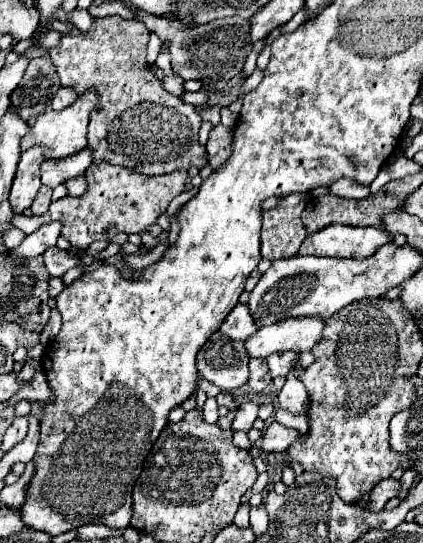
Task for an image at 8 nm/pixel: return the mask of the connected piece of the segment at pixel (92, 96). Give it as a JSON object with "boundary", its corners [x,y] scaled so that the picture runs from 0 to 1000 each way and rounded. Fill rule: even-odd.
{"boundary":[[[222,162],[203,166],[199,173],[184,177],[184,184],[165,195],[156,195],[151,203],[113,203],[104,210],[95,210],[85,217],[85,228],[71,236],[71,243],[52,254],[47,273],[61,276],[71,269],[109,269],[109,291],[151,291],[165,287],[175,280],[189,280],[194,273],[203,273],[203,243],[208,243],[208,221],[213,221],[213,206],[232,195],[232,169],[222,169]]]}

